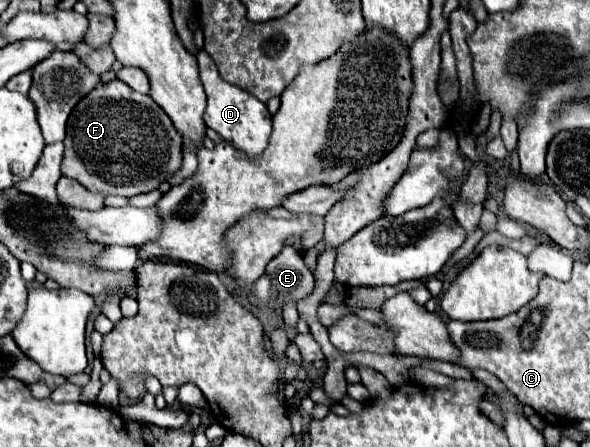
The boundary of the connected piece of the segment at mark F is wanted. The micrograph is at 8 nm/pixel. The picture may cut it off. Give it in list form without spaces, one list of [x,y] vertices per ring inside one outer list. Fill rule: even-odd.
[[[112,79],[110,83],[98,83],[86,97],[78,101],[68,117],[62,175],[76,179],[80,185],[102,195],[134,197],[158,189],[182,163],[182,137],[174,129],[168,115],[152,101],[150,95],[136,93],[126,83]]]

